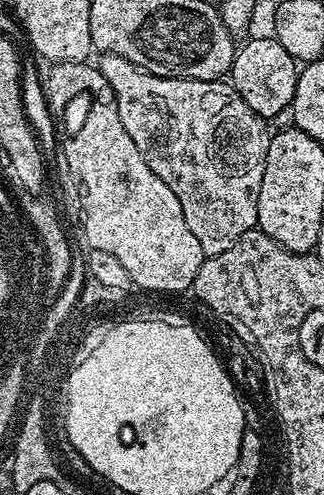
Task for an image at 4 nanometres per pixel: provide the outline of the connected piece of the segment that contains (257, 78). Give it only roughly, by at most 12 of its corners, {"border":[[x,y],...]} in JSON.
{"border":[[272,35],[234,52],[231,84],[255,115],[292,106],[299,65]]}

